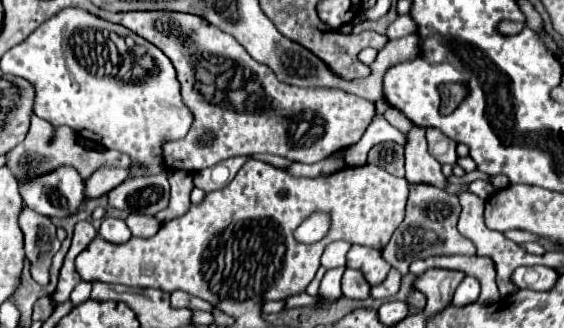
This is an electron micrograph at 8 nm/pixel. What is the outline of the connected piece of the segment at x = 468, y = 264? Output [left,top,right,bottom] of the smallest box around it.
[409,256,500,304]

